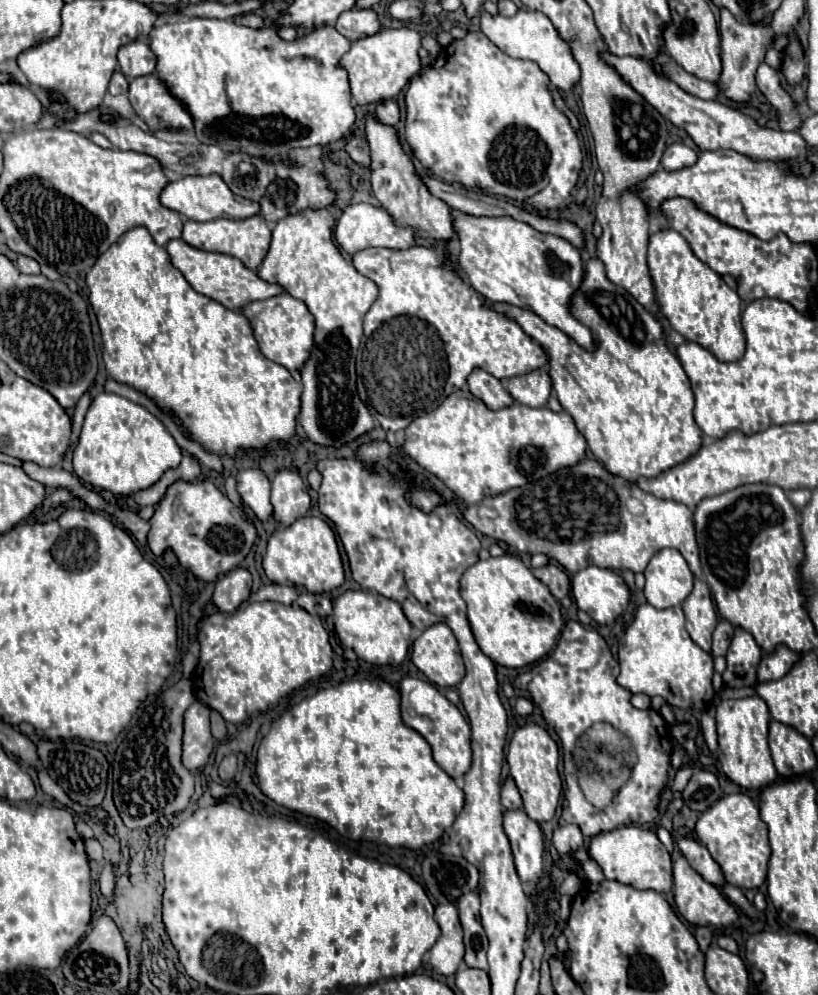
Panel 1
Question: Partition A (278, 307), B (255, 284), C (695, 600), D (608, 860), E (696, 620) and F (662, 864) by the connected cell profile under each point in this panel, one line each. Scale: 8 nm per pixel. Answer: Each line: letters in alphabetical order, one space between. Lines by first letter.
A
B
C E
D F

